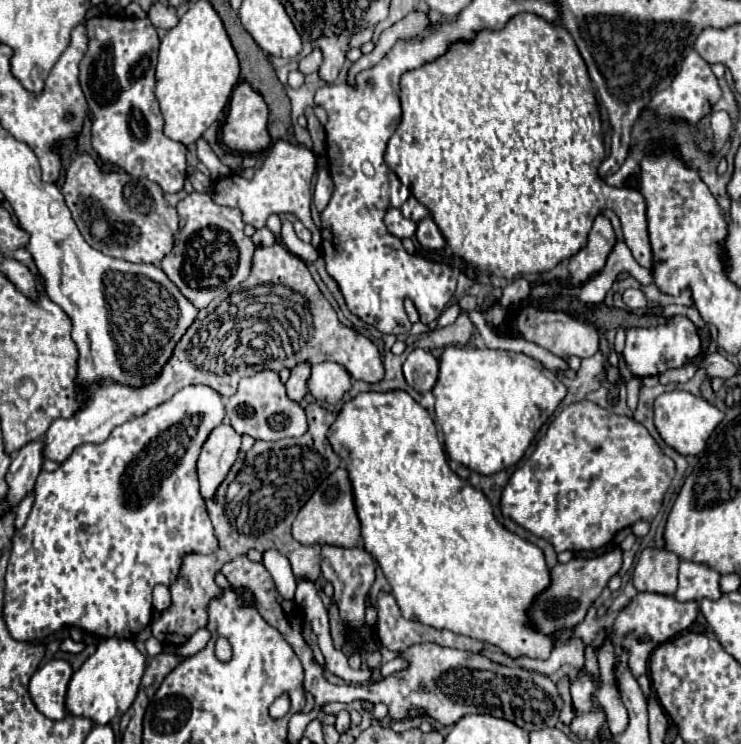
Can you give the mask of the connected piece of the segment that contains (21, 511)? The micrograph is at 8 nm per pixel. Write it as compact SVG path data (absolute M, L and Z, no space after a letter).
M31 492L31 494L17 506L17 510L15 510L15 530L21 530L21 528L23 528L27 516L29 516L29 512L31 512L31 506L33 506L33 492Z

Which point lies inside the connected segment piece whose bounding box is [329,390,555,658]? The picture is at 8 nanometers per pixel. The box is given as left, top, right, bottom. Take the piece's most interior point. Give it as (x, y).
(451, 565)

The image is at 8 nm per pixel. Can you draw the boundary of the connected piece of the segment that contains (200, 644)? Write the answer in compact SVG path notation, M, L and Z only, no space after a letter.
M201 628L199 632L195 632L191 636L191 640L183 648L179 648L179 654L181 656L193 656L193 654L197 654L199 650L203 650L207 646L207 640L209 638L211 638L211 634L207 632L207 628Z

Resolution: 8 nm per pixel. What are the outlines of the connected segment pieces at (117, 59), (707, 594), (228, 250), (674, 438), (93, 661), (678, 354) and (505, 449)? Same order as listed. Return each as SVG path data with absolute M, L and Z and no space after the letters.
M93 18L87 22L89 32L89 50L81 60L81 88L85 92L87 104L93 112L93 128L91 128L91 146L97 158L103 164L113 164L119 170L135 176L147 178L161 186L163 192L175 194L183 188L187 178L187 148L179 142L173 142L163 134L163 116L159 110L159 102L155 98L155 66L159 52L159 36L149 22L149 18Z
M683 560L679 564L679 588L675 592L675 600L679 602L689 600L699 602L701 598L717 600L721 596L719 576L721 576L719 572L711 570L705 564Z
M191 192L177 204L179 230L175 234L173 250L161 260L161 270L181 290L181 294L195 306L207 308L207 304L223 294L227 288L237 288L251 270L253 242L243 234L243 220L237 208L219 206L207 192Z
M683 390L665 392L655 400L655 426L661 438L683 456L699 454L705 448L707 438L721 420L723 420L723 412L719 412L705 398L693 396L691 392L683 392Z
M105 638L99 642L97 652L87 658L87 662L73 674L67 686L65 706L71 716L83 716L93 720L95 724L109 724L117 714L127 712L133 704L143 670L147 666L147 658L135 648L131 640Z
M671 316L665 324L655 328L629 328L623 358L631 372L639 378L659 376L669 368L681 368L687 360L701 352L701 340L695 324L687 316Z
M449 346L441 356L439 380L433 388L433 394L435 394L435 418L445 436L447 456L467 466L469 470L489 476L503 468L515 466L523 458L525 450L529 448L539 428L547 422L547 418L565 398L567 388L551 370L547 370L541 362L525 354L491 348L475 350L475 348Z

